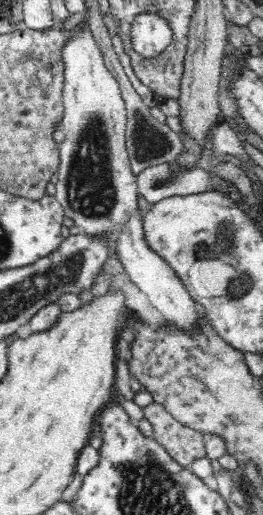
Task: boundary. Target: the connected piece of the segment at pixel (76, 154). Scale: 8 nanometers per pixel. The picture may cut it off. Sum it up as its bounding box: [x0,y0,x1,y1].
[55,21,204,336]

